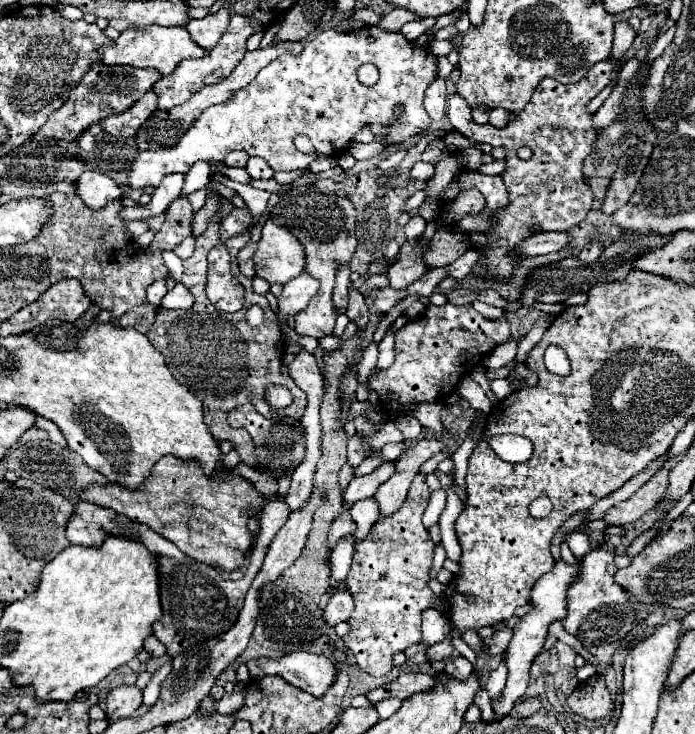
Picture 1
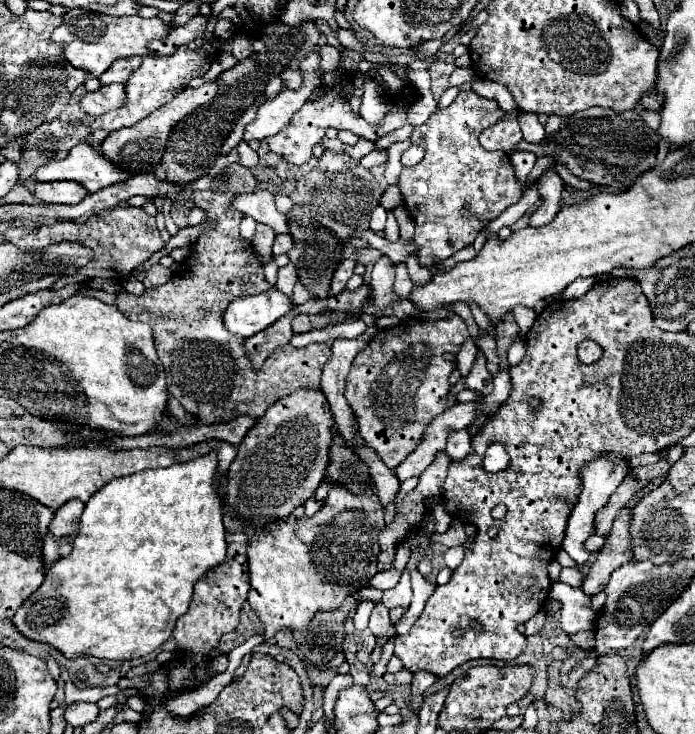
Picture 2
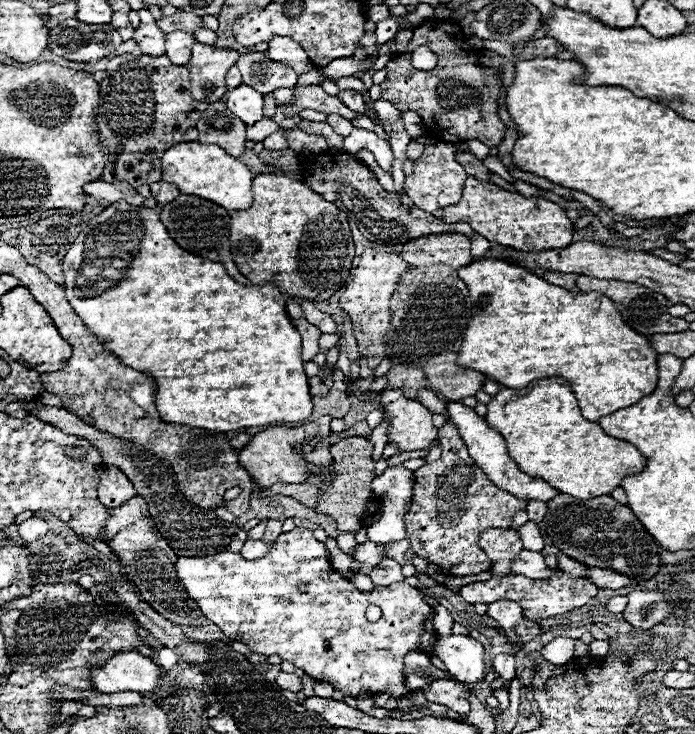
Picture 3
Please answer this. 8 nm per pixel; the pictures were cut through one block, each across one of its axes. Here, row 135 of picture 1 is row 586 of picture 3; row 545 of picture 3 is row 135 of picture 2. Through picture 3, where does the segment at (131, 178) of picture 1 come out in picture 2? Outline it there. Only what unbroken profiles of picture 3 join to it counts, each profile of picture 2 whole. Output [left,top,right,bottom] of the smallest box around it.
[268,90,406,164]

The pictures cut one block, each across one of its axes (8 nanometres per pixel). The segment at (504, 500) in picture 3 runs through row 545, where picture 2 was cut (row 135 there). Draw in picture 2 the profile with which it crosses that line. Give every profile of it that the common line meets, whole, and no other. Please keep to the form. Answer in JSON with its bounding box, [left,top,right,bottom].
[400,90,522,268]

